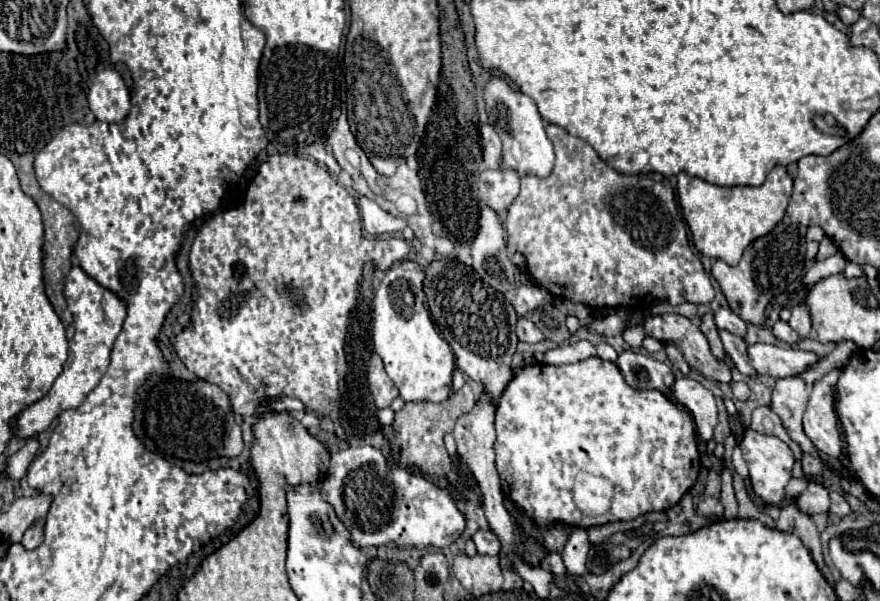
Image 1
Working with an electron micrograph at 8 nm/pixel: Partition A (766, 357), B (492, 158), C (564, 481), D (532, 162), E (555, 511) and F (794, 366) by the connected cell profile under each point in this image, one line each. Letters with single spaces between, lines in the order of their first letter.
A F
B
C E
D

